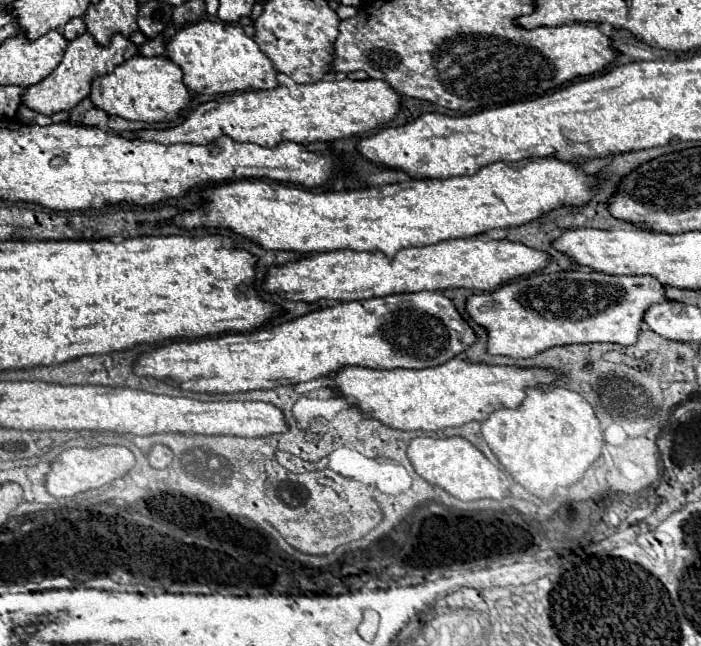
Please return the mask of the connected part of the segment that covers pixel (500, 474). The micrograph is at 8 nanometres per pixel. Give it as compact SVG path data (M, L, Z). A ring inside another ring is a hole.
M416 437L408 445L408 459L422 479L442 487L462 501L476 501L484 497L504 499L510 493L510 481L506 479L506 473L490 463L486 455L464 437Z

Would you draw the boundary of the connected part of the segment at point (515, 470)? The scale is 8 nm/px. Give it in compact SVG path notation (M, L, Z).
M528 387L520 407L502 407L482 421L482 437L504 469L536 497L550 497L558 487L580 481L602 451L602 431L592 405L566 387Z

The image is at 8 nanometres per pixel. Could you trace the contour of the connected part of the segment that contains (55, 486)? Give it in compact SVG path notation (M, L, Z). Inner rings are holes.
M100 445L96 449L66 449L62 451L50 465L50 471L46 473L46 487L48 493L54 497L72 497L88 489L102 487L122 475L126 475L134 467L136 459L134 453L124 445Z

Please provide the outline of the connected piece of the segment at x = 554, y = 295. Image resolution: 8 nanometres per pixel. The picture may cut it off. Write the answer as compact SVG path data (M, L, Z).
M560 271L560 273L538 273L528 279L512 281L500 285L492 293L470 295L466 301L468 315L486 329L488 335L488 353L490 355L506 355L514 359L534 357L544 349L556 345L574 345L574 343L618 343L618 345L634 345L638 339L638 331L642 327L644 311L654 305L666 301L664 287L650 275L600 275L596 271Z

